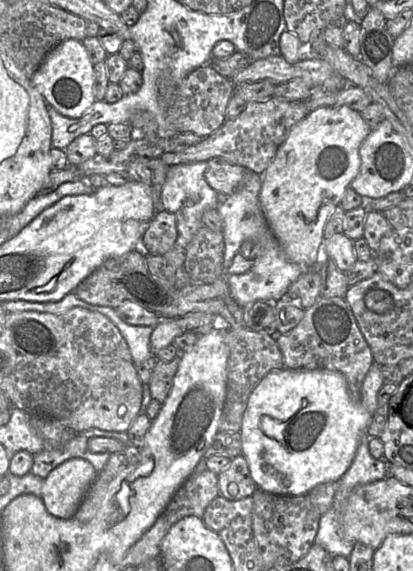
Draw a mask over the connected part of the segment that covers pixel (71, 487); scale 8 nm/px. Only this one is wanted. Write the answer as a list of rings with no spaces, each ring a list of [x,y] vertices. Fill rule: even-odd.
[[[70,459],[44,478],[41,495],[47,511],[61,519],[75,515],[88,488],[97,477],[94,466],[85,459]]]

